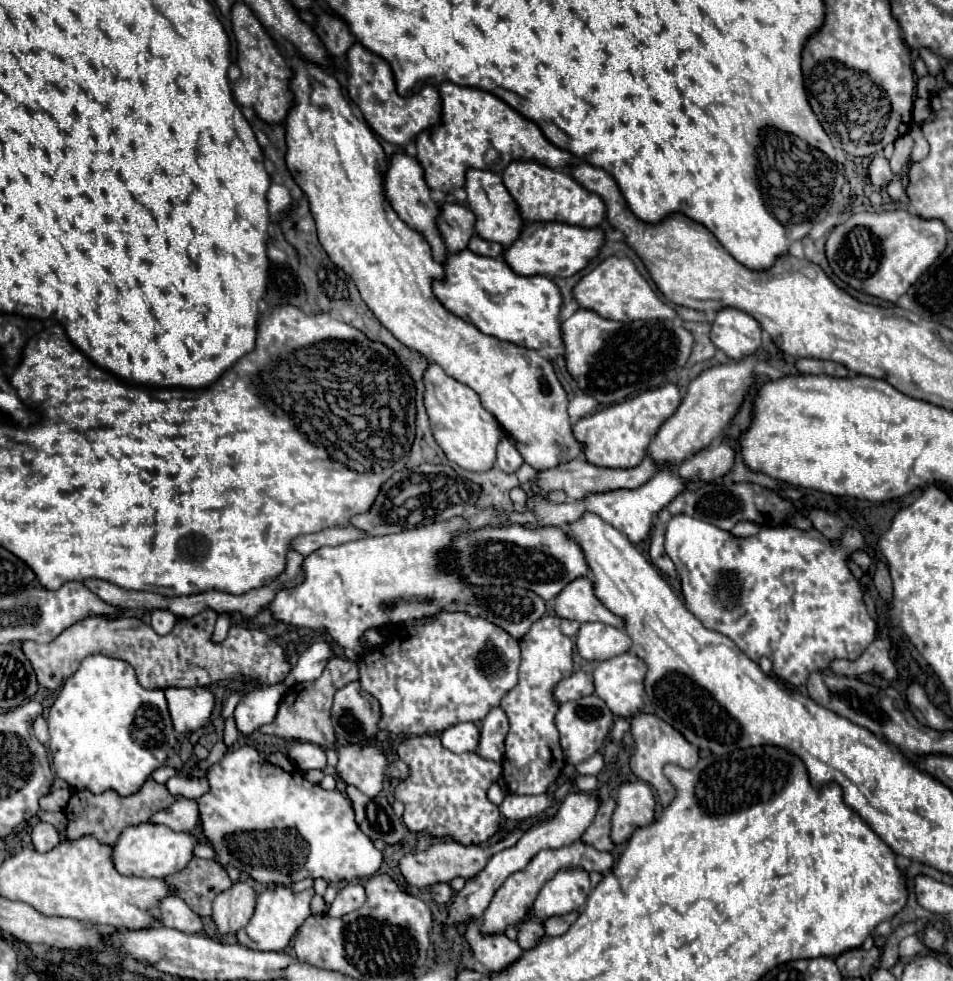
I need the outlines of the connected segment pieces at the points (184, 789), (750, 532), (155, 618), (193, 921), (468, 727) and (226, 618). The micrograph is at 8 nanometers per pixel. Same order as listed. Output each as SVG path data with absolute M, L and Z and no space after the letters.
M173 776L165 782L167 790L175 796L175 794L181 794L185 798L199 798L201 794L205 794L209 790L207 786L207 780L203 778L179 778L179 776Z
M737 522L735 528L731 530L731 534L735 536L755 536L759 532L759 526L755 526L755 522Z
M153 610L151 612L151 626L153 626L153 630L157 634L167 634L173 628L175 620L177 618L171 612L167 612L167 610Z
M169 894L159 900L159 916L155 922L165 924L167 928L181 930L185 934L199 934L203 924L201 918L175 894Z
M461 722L441 732L441 742L451 752L473 752L479 742L479 728L473 722Z
M219 614L217 624L215 624L215 632L213 632L213 642L221 642L227 636L231 624L231 614Z

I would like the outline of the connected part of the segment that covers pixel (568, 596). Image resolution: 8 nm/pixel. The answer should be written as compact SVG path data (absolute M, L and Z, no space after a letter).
M583 576L569 582L555 596L555 612L559 618L577 622L603 622L615 628L623 628L623 620L611 614L593 594L593 580Z

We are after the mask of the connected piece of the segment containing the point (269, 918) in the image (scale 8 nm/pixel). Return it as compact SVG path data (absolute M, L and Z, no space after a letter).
M275 886L271 890L265 890L263 894L259 894L257 906L255 906L255 912L253 912L249 924L237 932L239 944L245 948L251 948L251 950L283 950L289 944L289 940L295 936L299 926L307 920L307 916L311 916L309 902L311 902L313 894L315 894L313 890L295 894L287 886Z

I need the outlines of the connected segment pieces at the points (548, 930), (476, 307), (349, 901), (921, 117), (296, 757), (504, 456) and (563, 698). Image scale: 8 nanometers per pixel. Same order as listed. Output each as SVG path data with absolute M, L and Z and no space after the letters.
M569 912L569 914L563 914L563 916L547 918L547 920L543 922L545 934L547 934L547 936L559 936L559 934L565 934L565 932L569 930L569 926L575 922L575 918L579 918L579 912Z
M469 248L445 256L443 262L445 268L445 278L433 280L433 294L437 300L455 316L475 324L481 332L495 336L499 340L515 342L525 348L545 348L545 346L561 346L561 328L559 328L559 308L561 308L561 294L559 288L553 284L553 280L545 276L519 276L515 274L503 258L489 258L489 256L479 256L471 252Z
M347 884L347 886L339 888L337 898L329 906L327 914L329 916L345 916L345 914L357 910L359 906L363 906L363 902L365 902L363 886L361 884Z
M915 98L915 104L913 104L913 122L915 122L915 124L921 124L921 122L925 122L929 116L931 116L929 100L927 100L927 98Z
M293 742L291 750L289 750L289 758L303 772L311 770L311 768L321 768L323 770L327 766L325 750L319 748L317 744L311 744L311 742Z
M503 434L497 444L497 466L503 472L515 472L521 464L523 464L523 458L517 452L515 444L511 442L511 438L507 434Z
M573 672L571 676L563 678L553 688L553 700L555 704L563 704L569 700L579 700L583 696L593 694L593 680L585 672Z

